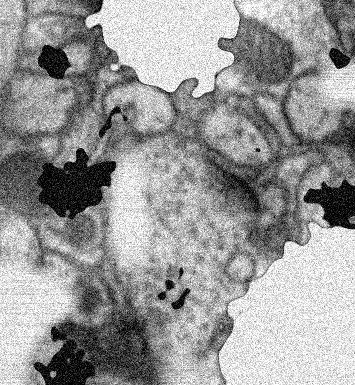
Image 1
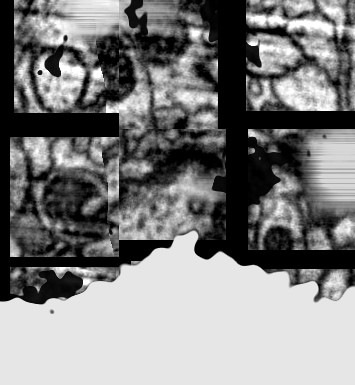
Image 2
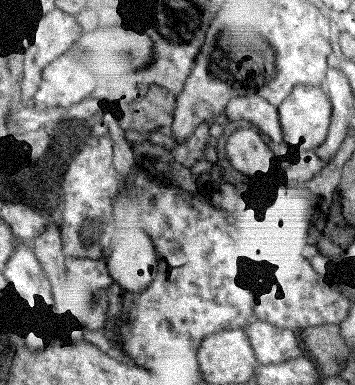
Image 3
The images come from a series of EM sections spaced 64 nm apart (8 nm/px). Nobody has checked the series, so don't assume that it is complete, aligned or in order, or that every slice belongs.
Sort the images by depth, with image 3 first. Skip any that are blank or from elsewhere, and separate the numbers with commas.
3, 2, 1

